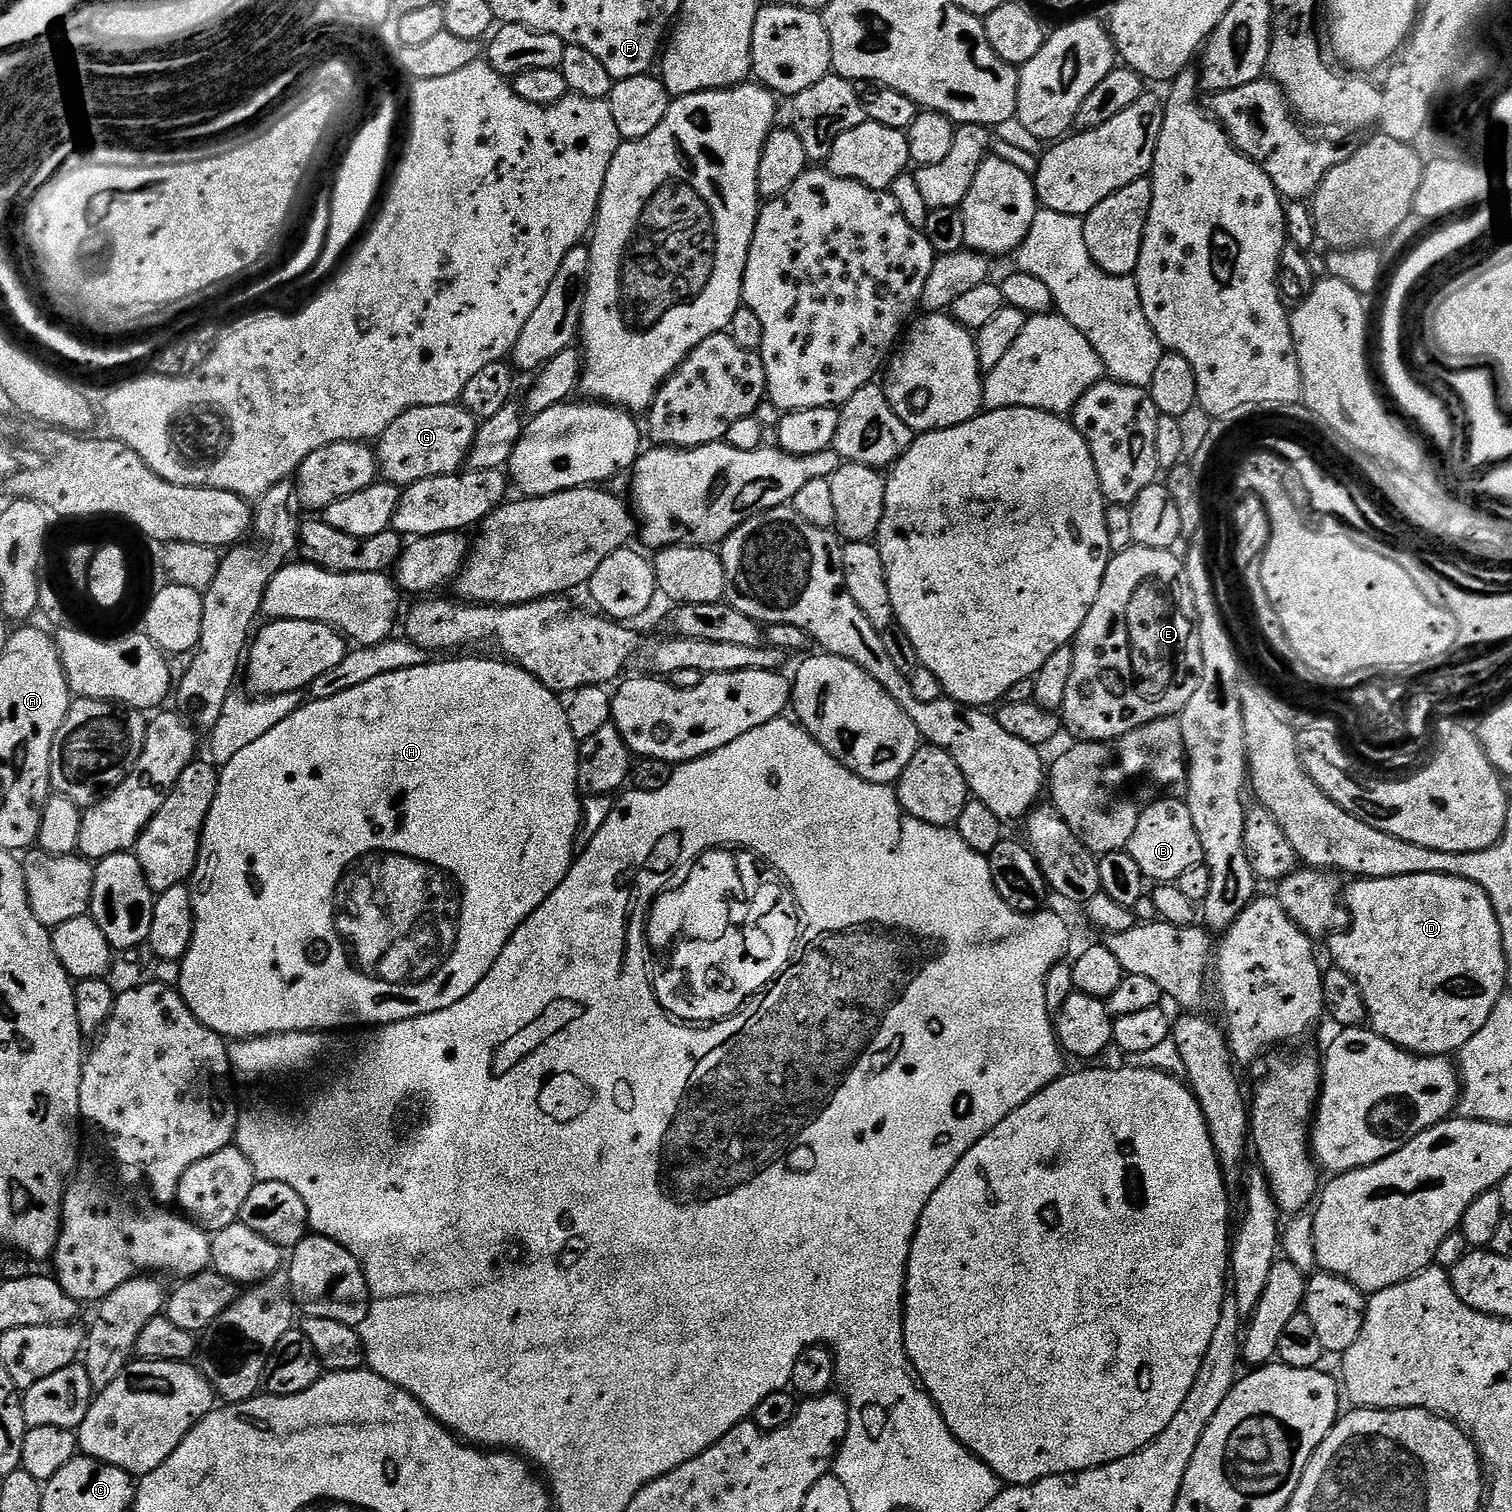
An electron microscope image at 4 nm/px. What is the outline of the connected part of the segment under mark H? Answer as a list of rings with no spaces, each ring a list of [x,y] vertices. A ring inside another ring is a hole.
[[[440,658],[440,659],[437,659],[437,660],[440,660],[440,661],[438,661],[438,662],[437,662],[437,664],[435,664],[435,662],[429,662],[429,663],[427,663],[427,664],[423,664],[423,665],[422,665],[422,666],[414,666],[414,667],[413,667],[413,668],[411,668],[411,669],[410,669],[410,670],[398,670],[398,671],[397,671],[397,672],[391,672],[391,673],[390,673],[390,674],[382,674],[382,675],[381,675],[381,676],[379,676],[379,677],[378,677],[378,678],[370,678],[370,682],[362,682],[362,686],[354,686],[354,687],[353,687],[353,688],[351,688],[351,689],[350,689],[350,690],[346,690],[346,691],[345,691],[345,692],[343,692],[343,693],[342,693],[342,694],[334,694],[334,698],[322,698],[322,699],[321,699],[321,700],[314,700],[314,699],[309,699],[309,700],[308,700],[308,701],[307,701],[307,702],[304,702],[304,703],[301,703],[301,705],[300,705],[300,709],[298,709],[298,711],[297,711],[297,712],[295,712],[295,713],[294,713],[294,714],[290,714],[290,718],[286,718],[286,719],[285,719],[285,720],[283,720],[283,721],[282,721],[282,722],[278,722],[278,726],[274,726],[274,730],[270,730],[270,734],[262,734],[262,738],[258,738],[258,742],[254,742],[254,743],[252,743],[252,744],[251,744],[251,745],[250,745],[250,746],[246,746],[246,747],[244,747],[244,748],[243,748],[243,749],[242,749],[242,751],[241,751],[241,752],[239,752],[239,754],[234,754],[234,758],[230,758],[230,762],[229,762],[229,763],[228,763],[228,764],[225,764],[225,765],[223,765],[223,767],[221,767],[221,768],[220,768],[220,769],[219,769],[219,773],[220,773],[220,785],[219,785],[219,786],[218,786],[218,790],[217,790],[217,791],[216,791],[216,797],[215,797],[215,798],[214,798],[214,806],[210,806],[210,814],[209,814],[209,815],[208,815],[208,817],[207,817],[207,818],[206,818],[206,822],[205,822],[205,823],[204,823],[204,833],[203,833],[203,834],[202,834],[202,838],[201,838],[201,839],[200,839],[200,853],[199,853],[199,854],[198,854],[198,862],[197,862],[197,863],[196,863],[196,869],[195,869],[195,870],[194,870],[194,871],[192,871],[192,878],[191,878],[191,881],[190,881],[190,887],[191,887],[191,890],[192,890],[192,912],[193,912],[193,913],[194,913],[194,915],[195,915],[195,916],[196,916],[196,921],[195,921],[195,922],[194,922],[194,934],[193,934],[193,935],[192,935],[192,941],[191,941],[191,942],[190,942],[190,946],[189,946],[189,947],[188,947],[188,952],[187,952],[187,954],[185,954],[185,955],[184,955],[184,959],[183,959],[183,960],[181,960],[181,961],[179,961],[179,964],[178,964],[178,968],[180,968],[180,984],[179,984],[179,983],[178,983],[178,991],[179,991],[179,994],[180,994],[180,996],[181,996],[181,997],[182,997],[182,998],[183,998],[183,1000],[184,1000],[184,1001],[185,1001],[185,1002],[186,1002],[186,1006],[187,1006],[187,1007],[188,1007],[188,1009],[189,1009],[189,1010],[190,1010],[190,1011],[192,1011],[192,1013],[193,1013],[193,1014],[194,1014],[194,1018],[198,1018],[198,1022],[202,1022],[202,1023],[203,1023],[203,1024],[204,1024],[204,1025],[206,1025],[206,1026],[207,1026],[207,1027],[208,1027],[208,1028],[209,1028],[209,1029],[210,1029],[210,1030],[214,1030],[214,1031],[215,1031],[215,1032],[216,1032],[216,1033],[218,1033],[218,1034],[219,1034],[219,1036],[223,1036],[223,1037],[225,1037],[225,1038],[227,1038],[227,1039],[228,1039],[228,1040],[229,1040],[229,1041],[232,1041],[232,1042],[235,1042],[235,1041],[237,1041],[237,1040],[252,1040],[252,1039],[254,1039],[254,1038],[255,1038],[255,1037],[256,1037],[256,1036],[277,1036],[277,1035],[278,1035],[278,1034],[286,1034],[286,1033],[287,1033],[287,1032],[323,1032],[323,1033],[325,1033],[325,1034],[328,1034],[328,1033],[331,1033],[331,1032],[332,1032],[332,1031],[333,1031],[333,1030],[332,1030],[332,1029],[331,1029],[331,1028],[348,1028],[348,1027],[350,1027],[350,1026],[351,1026],[351,1024],[368,1024],[368,1025],[364,1025],[364,1026],[379,1026],[379,1025],[381,1025],[381,1024],[393,1024],[393,1023],[394,1023],[394,1022],[402,1022],[402,1021],[403,1021],[403,1020],[405,1020],[405,1019],[406,1019],[406,1018],[418,1018],[418,1017],[419,1017],[419,1016],[425,1016],[425,1015],[426,1015],[426,1014],[434,1014],[434,1013],[435,1013],[435,1012],[437,1012],[437,1011],[438,1011],[438,1010],[446,1010],[446,1006],[454,1006],[454,1002],[462,1002],[462,998],[466,998],[466,997],[467,997],[467,996],[469,996],[469,995],[470,995],[470,994],[471,994],[471,992],[472,992],[472,991],[473,991],[473,990],[474,990],[474,989],[476,989],[476,987],[477,987],[477,986],[478,986],[478,982],[482,982],[482,978],[486,978],[486,974],[490,974],[490,970],[491,970],[491,969],[492,969],[492,967],[493,967],[493,966],[494,966],[494,962],[498,962],[498,954],[502,954],[502,950],[506,950],[506,942],[510,942],[510,938],[511,938],[511,937],[512,937],[512,935],[513,935],[513,934],[514,934],[514,930],[518,930],[518,926],[522,926],[522,922],[526,922],[526,918],[530,918],[530,914],[534,914],[534,910],[538,910],[538,906],[542,906],[542,902],[546,902],[546,898],[550,898],[550,894],[554,894],[554,890],[555,890],[555,889],[556,889],[556,888],[557,888],[557,886],[558,886],[558,885],[560,885],[560,883],[561,883],[561,882],[562,882],[562,881],[564,881],[564,879],[565,879],[565,878],[566,878],[566,874],[567,874],[567,873],[568,873],[568,871],[570,871],[570,870],[571,870],[571,869],[572,869],[572,862],[573,862],[573,859],[574,859],[574,849],[575,849],[575,848],[576,848],[576,833],[577,833],[577,832],[579,832],[579,831],[580,831],[580,822],[581,822],[581,819],[582,819],[582,793],[581,793],[581,791],[580,791],[580,789],[579,789],[579,788],[578,788],[578,770],[579,770],[579,769],[580,769],[580,744],[579,744],[579,743],[578,743],[578,742],[577,742],[577,741],[576,741],[576,739],[575,739],[575,738],[574,738],[574,734],[573,734],[573,733],[572,733],[572,731],[571,731],[571,730],[570,730],[570,722],[569,722],[569,721],[568,721],[568,714],[567,714],[567,711],[566,711],[566,708],[565,708],[565,705],[564,705],[564,704],[563,704],[563,703],[562,703],[562,700],[561,700],[561,697],[560,697],[560,696],[559,696],[559,695],[557,695],[557,693],[554,693],[554,692],[552,692],[552,691],[550,691],[550,690],[549,690],[549,689],[548,689],[548,687],[547,687],[547,686],[546,686],[546,685],[545,685],[545,684],[544,684],[544,683],[542,683],[542,682],[541,682],[541,681],[540,681],[540,680],[537,680],[537,679],[536,679],[536,677],[534,677],[534,676],[532,676],[532,675],[531,675],[531,674],[529,674],[529,672],[527,672],[527,671],[526,671],[526,670],[525,670],[525,668],[522,668],[522,667],[519,667],[519,666],[517,666],[517,665],[515,665],[515,664],[513,664],[513,663],[511,663],[511,662],[505,662],[505,661],[504,661],[504,660],[503,660],[503,659],[500,659],[500,660],[501,660],[501,661],[500,661],[500,660],[452,660],[452,659],[456,659],[456,658]]]

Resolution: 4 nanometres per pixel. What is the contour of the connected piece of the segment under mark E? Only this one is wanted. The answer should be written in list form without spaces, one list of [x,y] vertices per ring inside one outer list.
[[[1133,546],[1124,552],[1113,555],[1108,564],[1106,574],[1102,578],[1102,590],[1098,590],[1098,598],[1094,598],[1094,606],[1090,606],[1090,614],[1086,614],[1086,622],[1078,630],[1076,639],[1071,645],[1074,658],[1074,670],[1070,670],[1070,683],[1066,686],[1066,698],[1062,709],[1062,724],[1084,742],[1112,742],[1119,741],[1121,736],[1130,734],[1142,726],[1146,726],[1155,720],[1175,717],[1190,702],[1190,694],[1200,681],[1202,670],[1202,646],[1200,645],[1200,626],[1196,623],[1196,607],[1194,606],[1194,594],[1190,590],[1190,582],[1187,581],[1185,561],[1180,556],[1176,557],[1175,551],[1167,548],[1142,548]]]

